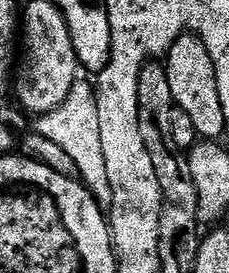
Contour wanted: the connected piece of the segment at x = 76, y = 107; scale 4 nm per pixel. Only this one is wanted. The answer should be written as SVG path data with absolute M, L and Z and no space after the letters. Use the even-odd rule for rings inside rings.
M85 80L75 82L68 100L64 100L64 104L52 112L37 115L36 121L36 132L40 136L48 136L48 140L53 140L58 147L64 148L64 152L68 152L68 156L72 156L81 181L86 183L90 195L98 201L99 206L109 208L112 204L112 184L108 184L104 144L100 141L100 108L95 83Z

